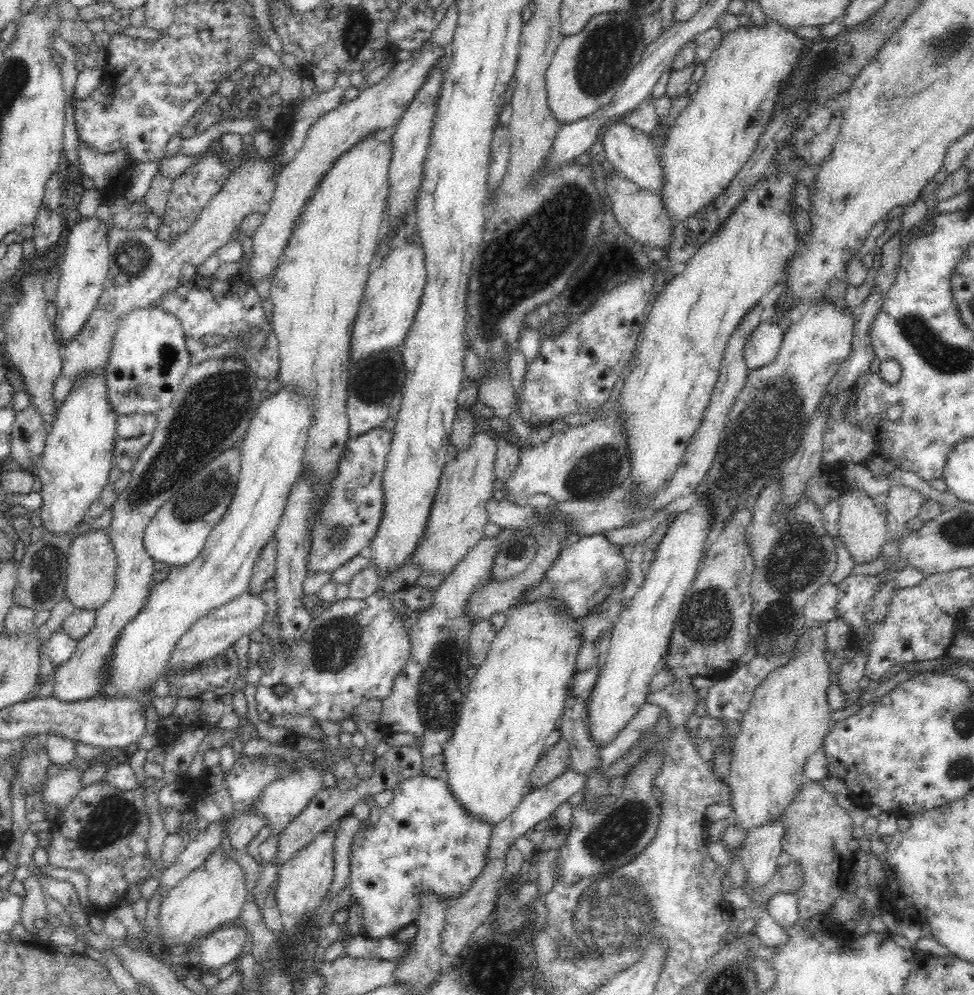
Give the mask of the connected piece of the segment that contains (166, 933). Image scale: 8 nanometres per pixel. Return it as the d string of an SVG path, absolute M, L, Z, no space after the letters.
M227 841L221 842L212 851L202 865L195 868L177 884L159 907L158 916L163 924L162 948L169 944L183 944L185 946L195 942L208 931L220 927L222 924L235 923L240 917L242 907L248 900L248 886L246 885L246 871L240 862L232 857L232 849Z

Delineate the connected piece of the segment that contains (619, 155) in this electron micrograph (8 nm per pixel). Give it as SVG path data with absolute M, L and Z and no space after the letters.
M620 120L606 127L601 132L601 138L605 156L614 170L620 172L640 188L659 192L663 174L659 165L659 158L654 155L653 143L648 134L632 125L624 124Z

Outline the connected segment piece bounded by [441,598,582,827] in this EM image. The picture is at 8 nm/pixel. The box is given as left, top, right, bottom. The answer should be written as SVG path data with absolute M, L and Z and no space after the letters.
M540 598L534 604L522 604L515 606L507 612L508 622L500 632L497 633L496 638L492 641L489 648L488 656L484 662L478 667L478 671L469 684L469 691L462 705L460 716L457 718L457 724L454 730L451 731L452 736L441 746L441 753L444 757L444 778L448 783L448 788L452 796L462 805L462 808L471 816L475 816L478 820L491 824L493 827L507 816L510 816L515 811L516 806L526 795L529 788L529 776L538 763L538 759L544 753L544 742L552 730L556 720L561 718L565 704L566 704L566 690L571 682L571 678L576 674L575 658L582 642L580 635L580 627L572 623L572 617L568 617L565 612L559 614L561 610L553 605L553 600L549 598Z

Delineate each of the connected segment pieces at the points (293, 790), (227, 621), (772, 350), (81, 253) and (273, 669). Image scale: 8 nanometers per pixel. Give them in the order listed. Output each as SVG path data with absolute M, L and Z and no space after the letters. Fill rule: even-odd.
M308 762L299 774L290 774L285 778L272 781L258 796L256 813L266 817L266 825L273 826L274 835L281 833L287 824L299 815L306 802L315 795L317 790L323 789L322 774L310 768Z
M246 591L230 602L211 610L207 616L200 618L180 638L174 652L172 652L172 658L168 662L168 669L172 669L174 673L184 673L192 670L200 661L217 657L218 654L236 644L242 637L248 637L253 631L260 630L260 626L266 618L266 608L266 602L260 593Z
M762 321L744 341L743 357L749 371L774 360L781 347L784 331L779 324Z
M93 215L82 217L67 232L66 245L63 247L64 255L60 258L61 273L55 301L57 306L55 324L67 338L72 338L84 326L102 294L111 260L108 246L109 230L109 222L104 222Z
M409 586L391 595L383 595L378 590L364 600L354 600L350 597L338 599L322 609L319 616L311 621L310 628L306 628L306 632L298 640L290 643L272 635L268 638L271 653L265 660L262 675L256 685L256 718L260 722L268 723L272 718L310 716L317 722L339 722L352 718L359 704L374 698L382 700L388 696L393 678L407 663L410 652L410 637L408 630L402 628L402 620L416 618L423 608L431 605L432 590ZM394 610L403 610L406 615L400 613L402 618L395 619L395 615L392 615ZM279 682L288 682L290 687L289 693L280 699L270 691L271 687Z

